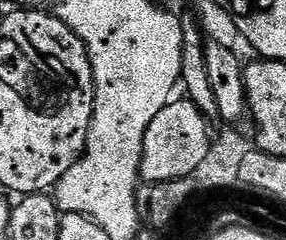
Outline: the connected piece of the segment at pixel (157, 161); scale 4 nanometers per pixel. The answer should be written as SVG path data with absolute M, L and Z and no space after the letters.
M172 99L170 104L163 107L161 114L157 114L153 122L149 122L149 130L145 134L143 161L139 167L140 177L148 185L152 185L180 180L193 174L193 170L201 166L205 154L209 154L211 149L213 139L211 128L212 125L203 117L201 110L197 110L192 100Z

